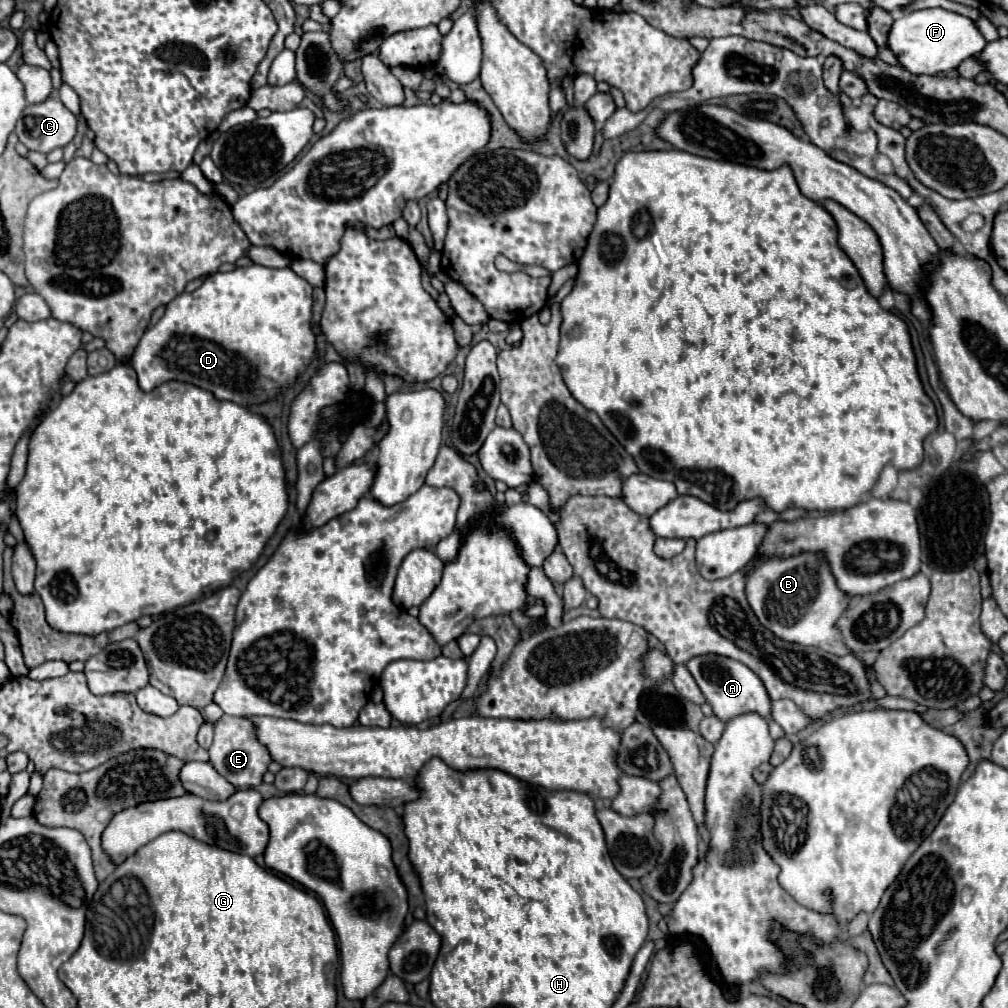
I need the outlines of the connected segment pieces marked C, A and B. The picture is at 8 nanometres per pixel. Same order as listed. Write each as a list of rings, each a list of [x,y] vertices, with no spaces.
[[[51,96],[23,110],[15,134],[29,150],[49,154],[55,148],[65,148],[75,138],[77,118],[59,98]]]
[[[705,654],[705,656],[695,656],[685,666],[691,672],[691,676],[695,678],[697,686],[705,694],[707,702],[713,708],[713,714],[717,714],[719,720],[727,722],[739,714],[745,714],[745,712],[757,712],[763,718],[769,716],[771,698],[769,698],[763,682],[759,680],[759,676],[753,670],[749,670],[745,664],[741,664],[733,658],[725,658],[725,656],[717,656],[717,654]]]
[[[801,552],[789,558],[771,558],[757,566],[745,584],[747,600],[765,628],[785,642],[815,646],[837,656],[849,654],[841,642],[837,620],[849,606],[849,596],[843,594],[827,566],[827,562],[813,552]]]

